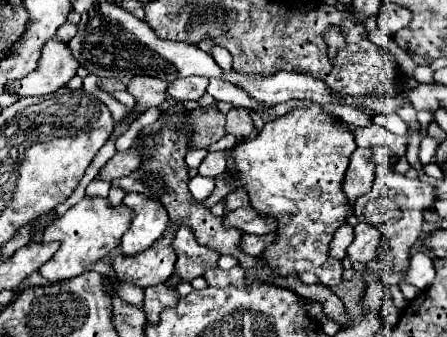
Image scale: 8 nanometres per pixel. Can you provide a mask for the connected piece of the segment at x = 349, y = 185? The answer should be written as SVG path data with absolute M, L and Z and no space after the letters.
M357 148L351 156L349 170L345 174L343 192L347 194L349 202L353 204L357 196L363 196L371 190L375 180L375 160L371 148Z

